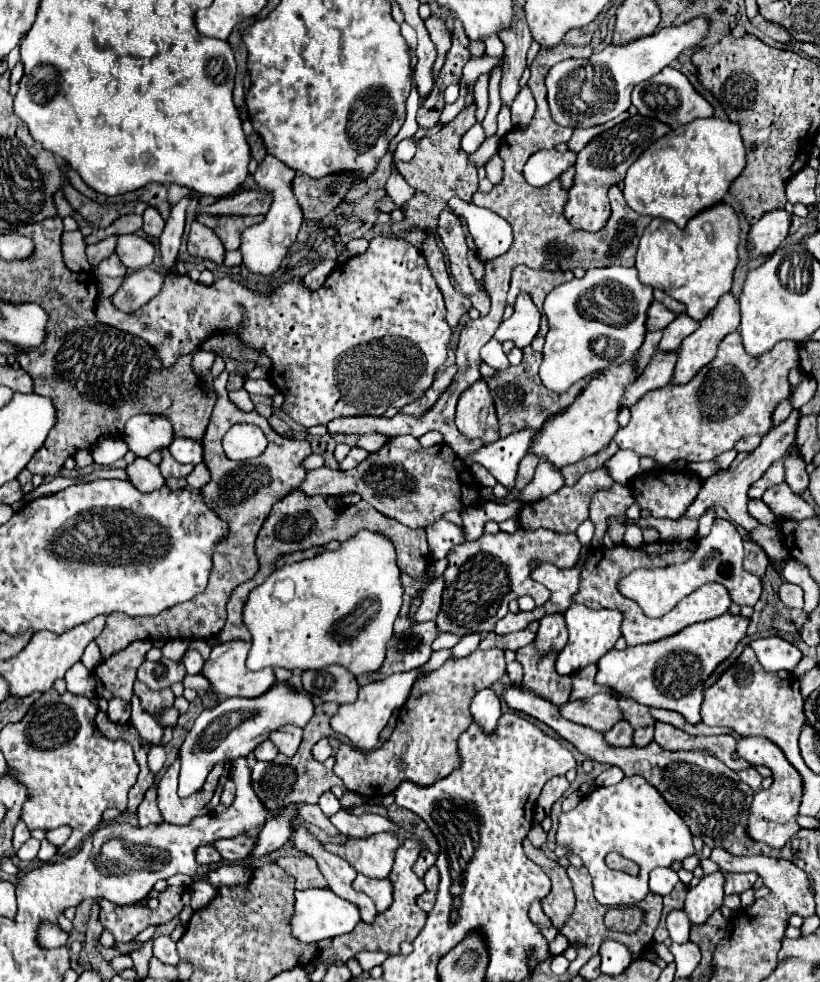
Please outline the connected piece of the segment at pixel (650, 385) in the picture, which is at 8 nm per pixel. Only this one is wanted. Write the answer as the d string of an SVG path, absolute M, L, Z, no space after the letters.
M657 350L655 356L651 358L651 362L647 364L647 368L643 370L643 374L637 378L637 382L627 386L621 406L633 406L643 394L667 386L675 372L677 356L679 356L677 352L659 352Z

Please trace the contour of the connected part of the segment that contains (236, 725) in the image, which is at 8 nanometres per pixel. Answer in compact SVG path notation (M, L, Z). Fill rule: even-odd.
M287 682L273 684L265 694L259 698L225 698L221 704L203 710L203 714L195 720L191 732L187 734L185 742L181 744L181 774L179 774L179 796L189 796L197 792L207 774L211 772L213 764L229 758L235 760L239 756L247 756L257 748L261 742L265 742L271 732L295 724L299 728L305 728L315 712L315 704L311 694L307 690L291 692L287 688Z

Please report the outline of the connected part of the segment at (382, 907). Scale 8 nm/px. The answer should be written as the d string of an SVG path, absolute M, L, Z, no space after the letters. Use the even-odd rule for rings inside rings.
M359 874L355 878L355 890L361 890L367 896L371 896L375 900L375 904L377 904L377 912L385 912L391 906L393 888L391 888L391 880L389 878L371 880L371 878Z

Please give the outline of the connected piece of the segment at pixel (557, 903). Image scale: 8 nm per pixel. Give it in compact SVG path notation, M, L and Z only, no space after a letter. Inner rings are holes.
M525 846L525 854L535 864L539 864L553 882L553 890L541 900L541 904L543 904L545 914L553 920L553 926L557 930L561 930L563 924L571 918L571 912L575 908L575 896L573 896L571 880L567 878L565 868L561 868L557 862L551 862L541 850L535 850L533 846Z

